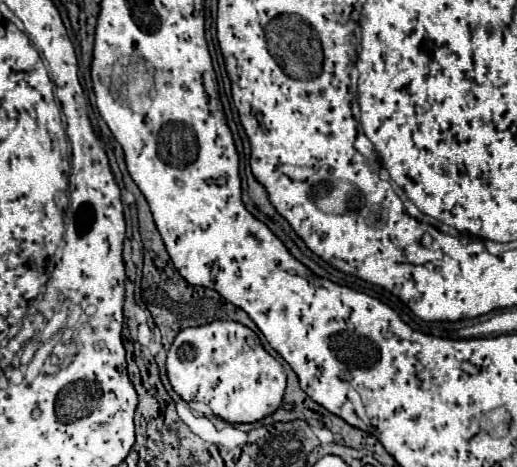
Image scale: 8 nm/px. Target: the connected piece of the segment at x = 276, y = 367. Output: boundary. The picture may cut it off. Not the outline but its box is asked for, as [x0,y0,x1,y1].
[167,321,285,425]

